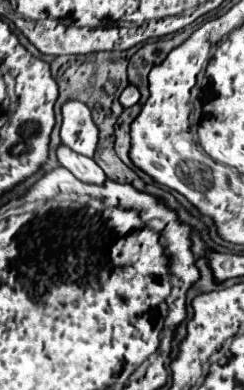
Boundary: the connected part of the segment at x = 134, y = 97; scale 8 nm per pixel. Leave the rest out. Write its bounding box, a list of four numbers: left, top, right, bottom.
[120,86,140,108]

